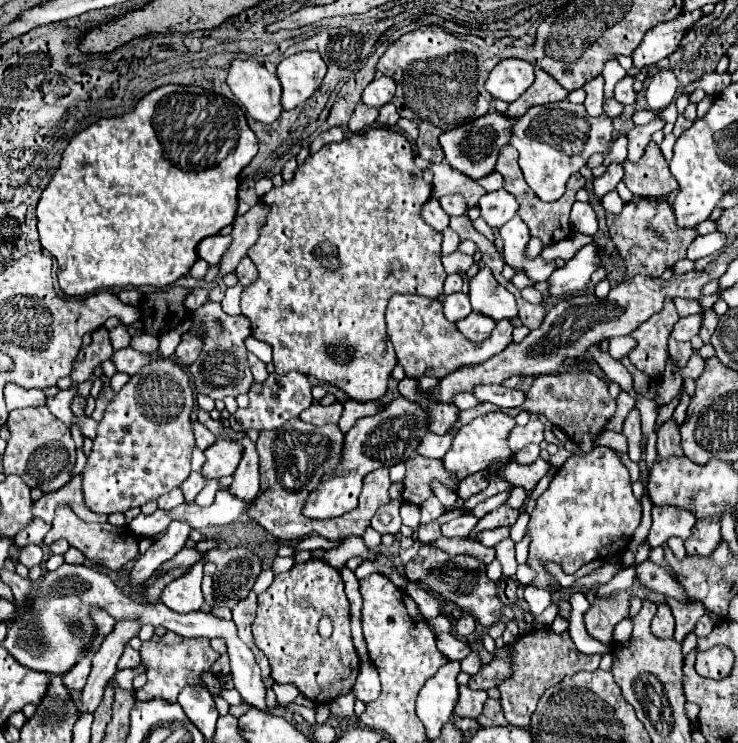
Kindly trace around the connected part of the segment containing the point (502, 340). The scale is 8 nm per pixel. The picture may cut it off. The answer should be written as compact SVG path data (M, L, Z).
M394 295L386 309L386 323L388 323L388 337L396 349L398 363L404 367L406 377L418 379L420 375L438 375L444 377L446 373L472 363L488 361L494 353L500 353L508 343L512 343L512 323L500 321L492 335L482 343L466 341L458 333L456 323L448 321L442 313L442 303L436 299L420 297L420 295Z

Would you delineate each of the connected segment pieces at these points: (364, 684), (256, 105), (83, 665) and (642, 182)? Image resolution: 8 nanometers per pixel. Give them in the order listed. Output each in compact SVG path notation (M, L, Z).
M364 661L360 665L360 675L356 679L356 685L354 685L352 693L354 693L356 699L360 699L364 703L370 703L370 701L378 699L380 681L378 681L378 671L374 669L372 661Z
M236 59L228 71L228 87L240 99L250 117L270 125L282 115L282 85L256 59Z
M82 657L78 661L78 665L74 665L74 669L70 669L70 673L66 673L64 685L68 689L82 689L86 685L88 673L90 673L90 657Z
M650 141L638 163L624 161L624 183L636 197L668 197L678 189L660 147Z

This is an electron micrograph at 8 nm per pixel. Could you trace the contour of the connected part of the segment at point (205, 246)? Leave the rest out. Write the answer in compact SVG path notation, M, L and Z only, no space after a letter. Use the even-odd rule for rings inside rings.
M212 235L212 237L206 237L198 245L198 255L202 259L206 259L210 265L214 265L224 257L228 247L230 247L230 235L226 235L226 237L224 235Z

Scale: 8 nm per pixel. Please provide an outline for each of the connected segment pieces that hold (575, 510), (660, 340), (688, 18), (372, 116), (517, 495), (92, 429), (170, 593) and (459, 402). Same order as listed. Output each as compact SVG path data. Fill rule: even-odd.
M596 447L592 453L582 457L570 457L554 475L548 489L536 499L536 507L530 513L530 521L526 527L526 535L530 539L528 547L528 567L536 573L534 587L548 587L556 583L556 577L544 567L546 563L556 563L566 575L574 575L584 563L600 559L606 561L608 557L618 557L628 547L634 529L640 525L642 507L632 495L630 475L624 463L620 461L618 453L610 447Z
M668 297L660 313L652 315L646 323L634 329L630 337L636 339L636 347L628 353L628 357L636 369L648 373L654 379L664 373L664 363L668 357L668 335L676 321L678 313L672 299Z
M696 9L692 13L686 11L686 13L678 15L676 19L658 23L654 29L650 29L644 35L642 43L638 45L638 49L632 53L634 67L642 69L646 65L654 65L660 59L674 53L680 47L680 41L684 37L684 33L688 31L688 27L692 27L700 17L702 17L702 9Z
M360 103L360 105L354 109L348 127L350 127L352 133L358 133L358 131L362 131L362 129L366 129L366 127L372 127L372 125L376 123L376 117L378 117L378 109L366 107L364 103Z
M513 487L512 493L510 493L510 497L508 497L508 505L512 505L514 509L520 509L524 503L526 503L526 489L524 487Z
M74 417L74 423L82 427L82 433L84 433L84 437L88 437L88 439L94 439L94 433L96 433L96 427L98 427L98 423L96 423L92 417Z
M202 561L190 567L190 571L178 579L174 579L164 591L162 591L162 603L168 605L176 613L192 613L200 611L204 605L202 595Z
M464 393L464 395L456 395L454 397L456 401L454 401L454 405L458 407L458 409L472 409L472 407L476 407L480 401L472 395L472 393Z

